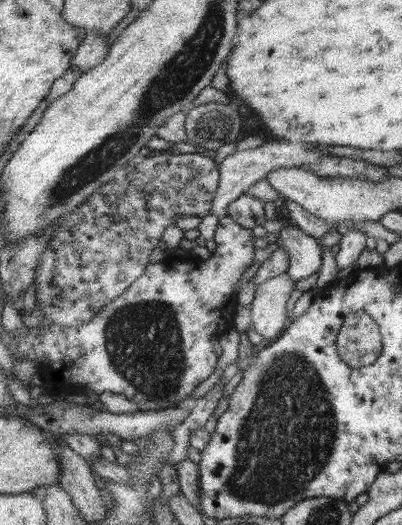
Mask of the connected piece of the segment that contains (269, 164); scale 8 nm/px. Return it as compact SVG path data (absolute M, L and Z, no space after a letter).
M274 139L271 142L253 145L247 150L236 151L221 163L222 178L220 189L214 200L212 213L219 217L219 221L227 218L230 216L231 204L243 195L248 194L249 189L254 184L265 179L267 174L271 173L273 169L299 168L305 163L315 163L317 160L323 158L323 156L329 156L329 153L325 153L323 149L319 149L319 146L312 143L288 142L281 139Z

